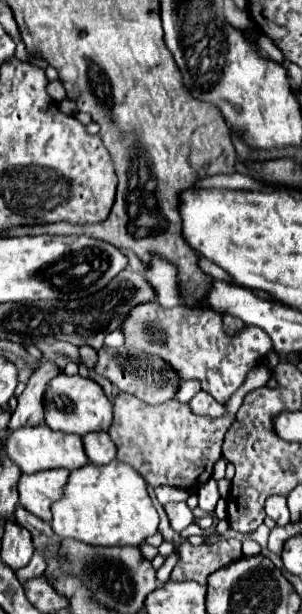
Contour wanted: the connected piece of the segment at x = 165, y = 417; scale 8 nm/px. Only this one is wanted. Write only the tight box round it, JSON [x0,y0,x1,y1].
[108,364,270,488]

